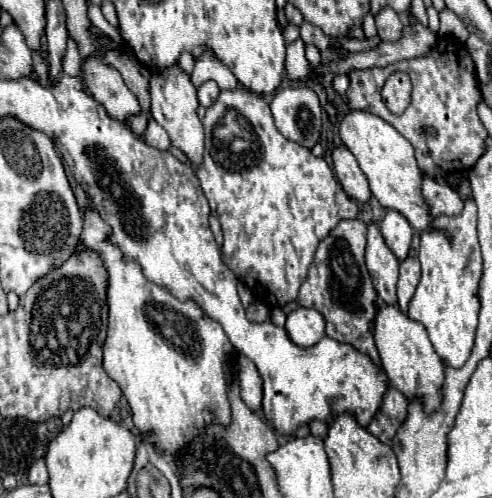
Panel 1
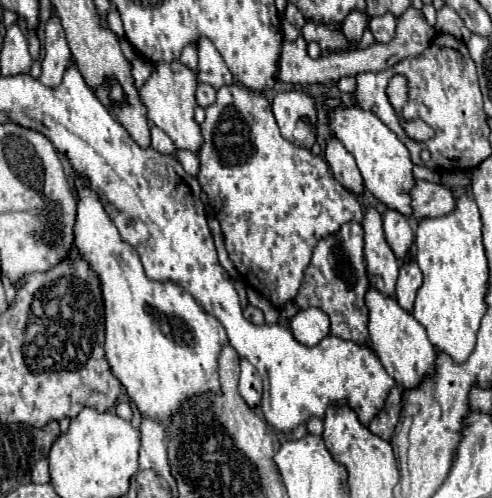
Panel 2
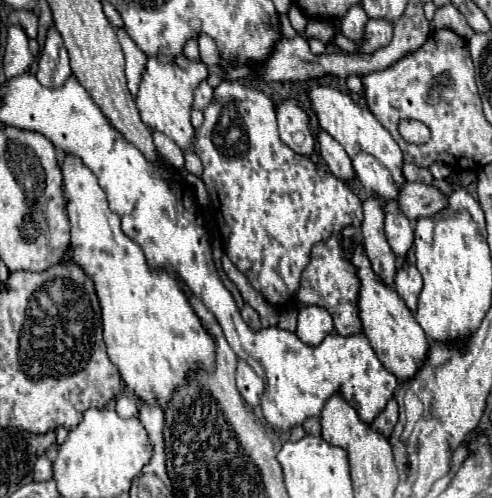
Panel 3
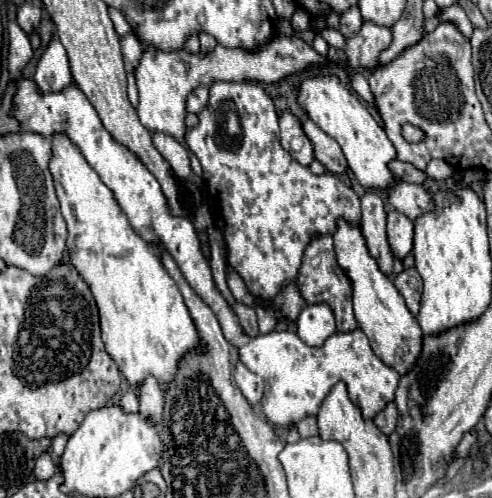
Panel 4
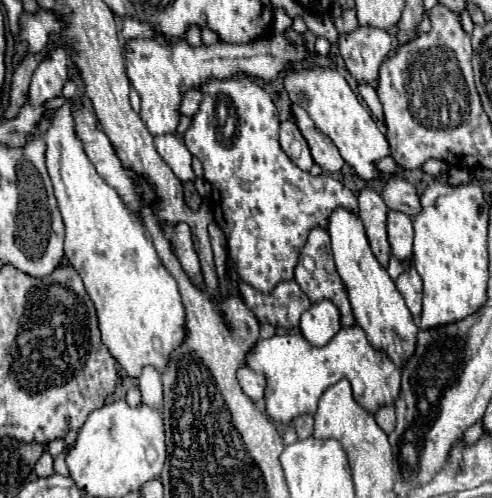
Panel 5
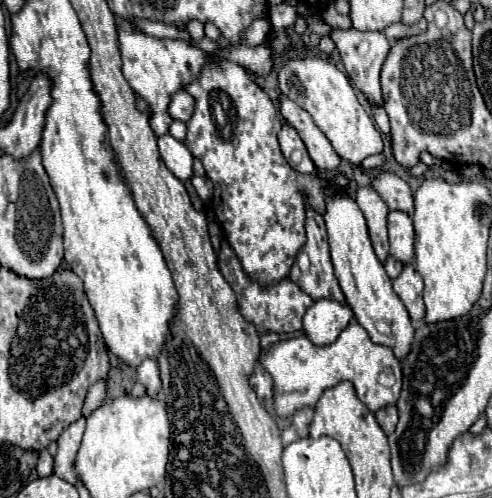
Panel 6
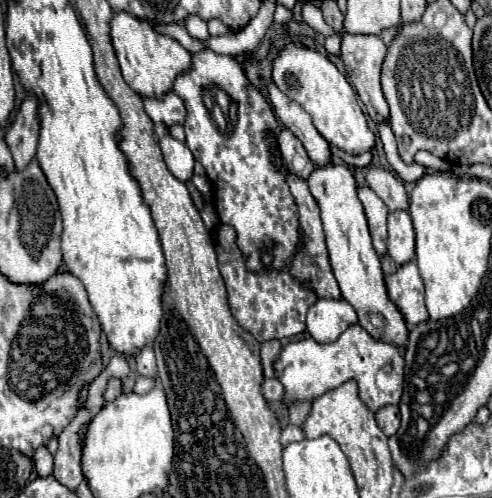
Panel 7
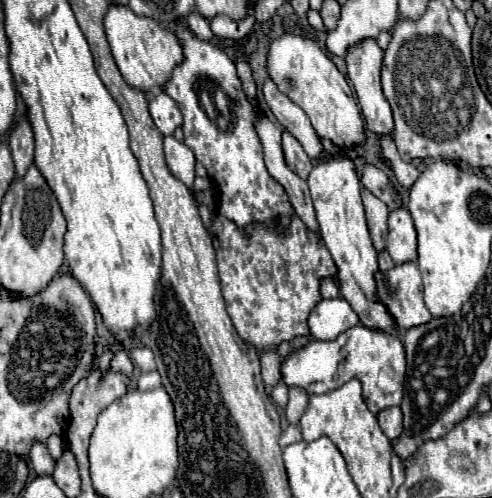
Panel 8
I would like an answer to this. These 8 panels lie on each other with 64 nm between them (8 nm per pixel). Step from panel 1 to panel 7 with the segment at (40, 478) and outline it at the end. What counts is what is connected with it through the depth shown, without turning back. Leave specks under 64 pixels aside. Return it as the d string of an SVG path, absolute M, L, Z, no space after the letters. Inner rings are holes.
M46 446L36 448L32 460L34 460L34 466L36 466L38 476L50 476L50 474L52 474L52 470L54 470L54 458L52 458L52 454L48 452Z

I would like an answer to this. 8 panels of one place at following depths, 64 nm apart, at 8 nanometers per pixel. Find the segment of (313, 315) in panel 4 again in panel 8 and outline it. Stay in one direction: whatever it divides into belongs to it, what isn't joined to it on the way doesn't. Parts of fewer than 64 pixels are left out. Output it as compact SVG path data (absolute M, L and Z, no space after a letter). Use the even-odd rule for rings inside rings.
M342 296L334 300L322 300L308 318L310 334L316 340L334 340L340 332L346 332L358 324L358 314Z

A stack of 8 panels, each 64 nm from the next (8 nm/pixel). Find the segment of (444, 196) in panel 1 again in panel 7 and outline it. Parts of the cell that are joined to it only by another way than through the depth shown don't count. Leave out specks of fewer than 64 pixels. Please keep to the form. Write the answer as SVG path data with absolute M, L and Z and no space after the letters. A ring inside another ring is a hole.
M368 166L366 184L384 200L390 210L408 210L408 196L404 190L404 182L396 178L392 172L386 172L376 166Z

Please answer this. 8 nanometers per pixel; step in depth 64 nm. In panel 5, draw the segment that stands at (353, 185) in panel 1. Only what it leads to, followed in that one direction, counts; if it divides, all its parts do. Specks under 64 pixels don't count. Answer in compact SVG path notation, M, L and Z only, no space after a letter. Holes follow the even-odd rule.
M292 104L292 118L296 120L302 136L306 138L314 162L326 172L338 172L342 168L344 160L342 160L338 148L332 144L332 140L314 126L308 112L304 108L300 108L298 104Z

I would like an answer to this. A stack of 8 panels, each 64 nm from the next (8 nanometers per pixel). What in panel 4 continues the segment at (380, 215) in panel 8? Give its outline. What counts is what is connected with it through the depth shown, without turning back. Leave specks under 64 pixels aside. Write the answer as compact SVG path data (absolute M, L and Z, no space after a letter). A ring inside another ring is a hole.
M368 192L362 196L360 228L366 238L370 256L378 262L378 268L384 274L390 274L394 256L386 240L386 204L376 192Z

